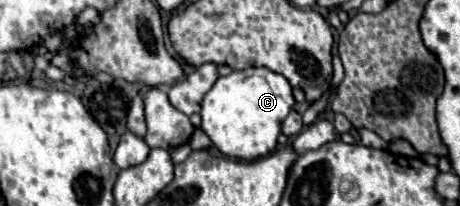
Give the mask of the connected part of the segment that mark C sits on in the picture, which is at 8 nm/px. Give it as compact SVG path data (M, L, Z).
M248 67L232 71L226 77L218 77L212 89L202 99L202 123L200 129L210 137L214 147L236 159L266 157L276 149L280 135L280 123L294 109L292 87L280 73L266 67Z

